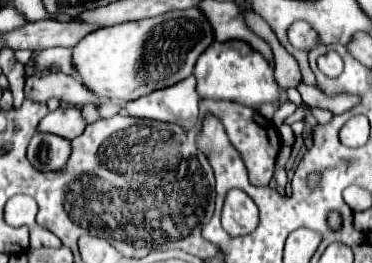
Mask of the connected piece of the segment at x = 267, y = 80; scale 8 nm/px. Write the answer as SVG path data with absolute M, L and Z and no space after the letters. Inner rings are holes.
M244 40L212 42L196 62L194 76L198 80L198 94L202 98L232 100L250 108L256 108L264 102L270 102L276 108L279 106L279 87L274 82L274 72L270 64Z

